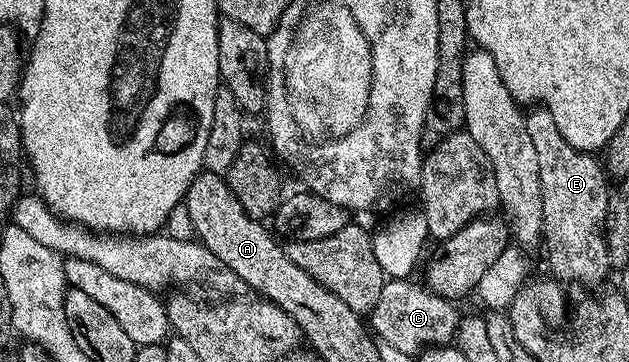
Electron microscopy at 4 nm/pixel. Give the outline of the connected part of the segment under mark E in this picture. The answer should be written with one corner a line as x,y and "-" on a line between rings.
543,106
533,107
525,115
524,121
526,122
526,130
530,134
530,143
534,145
534,151
538,157
538,182
542,182
542,216
544,218
544,239
542,244
545,249
548,247
548,264
552,267
551,275
568,286
571,286
571,284
600,284
607,278
608,272
610,273
608,243
604,233
604,229
608,226
610,180
605,173
603,163
593,153
583,152
574,146
570,146
570,142
566,142
566,138
562,138
562,130
558,130
558,125
554,123
554,114
550,114
547,108

